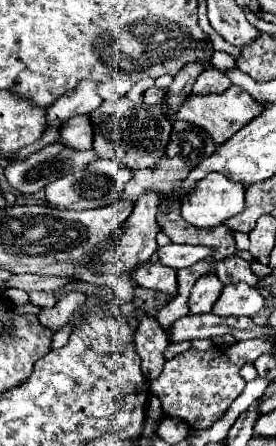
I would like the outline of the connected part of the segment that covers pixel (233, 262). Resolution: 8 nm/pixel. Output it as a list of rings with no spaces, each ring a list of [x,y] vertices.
[[[230,255],[226,259],[220,259],[220,261],[214,263],[214,267],[216,267],[218,279],[224,285],[244,281],[244,283],[248,283],[248,285],[254,287],[258,283],[258,277],[250,271],[250,263],[244,261],[242,257],[238,257],[238,255]]]

